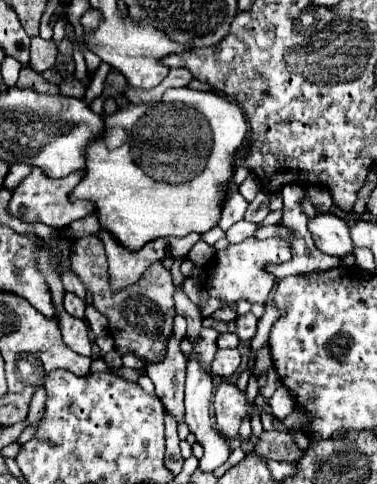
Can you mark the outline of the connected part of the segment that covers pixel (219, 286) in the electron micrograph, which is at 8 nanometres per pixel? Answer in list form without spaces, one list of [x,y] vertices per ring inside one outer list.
[[[256,236],[246,238],[244,242],[240,242],[236,246],[228,246],[224,250],[216,252],[216,262],[214,262],[212,274],[208,274],[208,270],[206,270],[204,288],[208,290],[210,296],[222,298],[226,302],[238,302],[240,298],[246,298],[250,302],[264,304],[268,300],[272,286],[276,284],[276,276],[266,266],[288,262],[290,256],[292,256],[290,244],[282,238],[266,238],[266,240],[258,240]]]

